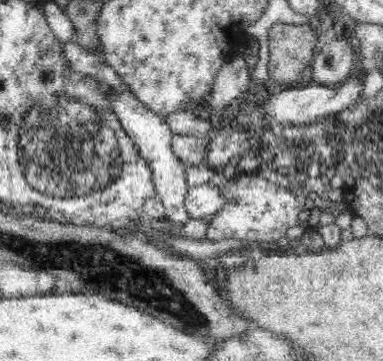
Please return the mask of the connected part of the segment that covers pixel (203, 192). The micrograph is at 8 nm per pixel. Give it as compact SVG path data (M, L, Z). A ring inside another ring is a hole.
M213 184L188 186L184 206L193 219L205 218L211 222L216 213L225 205L226 199L220 189Z

